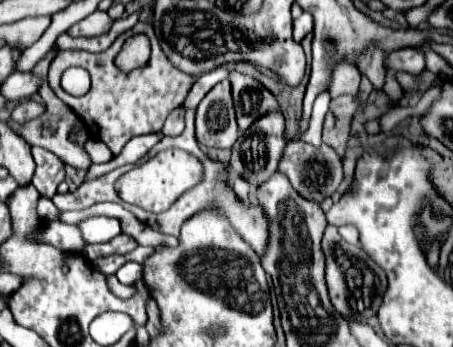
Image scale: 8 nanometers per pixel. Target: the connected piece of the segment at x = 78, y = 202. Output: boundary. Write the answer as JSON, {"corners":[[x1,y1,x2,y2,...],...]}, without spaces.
{"corners":[[146,155,142,159,138,159,136,163,132,165,124,165,124,167,118,167,102,177,96,177,92,181,84,181,76,191,68,191,64,195,56,193,52,197,52,203,60,209,60,211,74,211,74,209,88,209,96,203,104,203,104,201,110,201,110,203,120,203,120,205,126,205,122,203,122,199,118,197,116,189,114,189,114,183,120,175,124,175,126,171,130,171,130,167,136,167,136,165,142,165,146,161]]}

